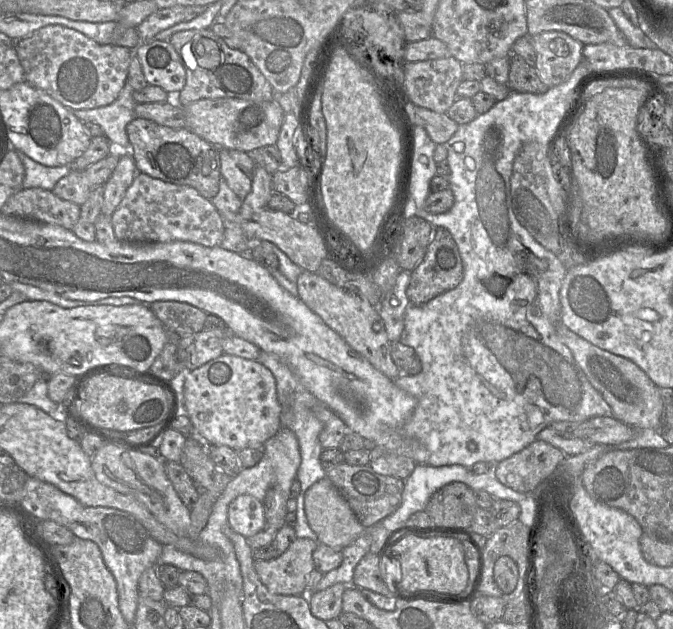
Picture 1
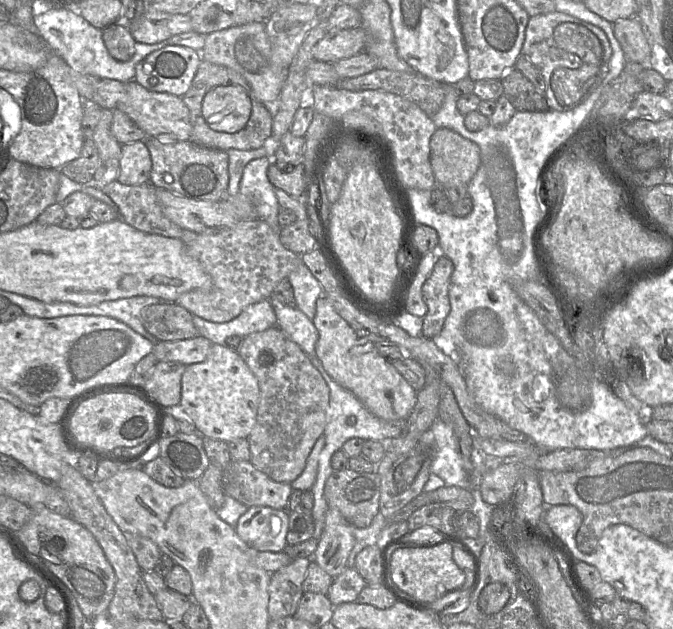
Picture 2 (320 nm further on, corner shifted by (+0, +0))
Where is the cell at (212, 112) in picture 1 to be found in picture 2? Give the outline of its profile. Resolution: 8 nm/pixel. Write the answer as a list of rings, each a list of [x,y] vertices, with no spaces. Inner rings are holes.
[[[132,80],[126,83],[125,100],[116,108],[126,113],[145,132],[146,136],[157,137],[164,143],[189,141],[191,138],[190,112],[182,97],[149,91]]]

